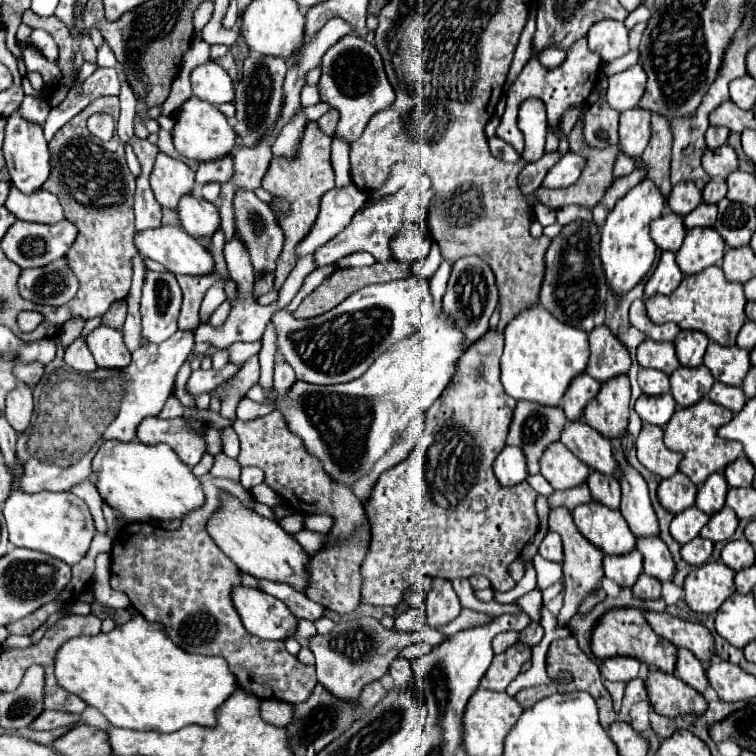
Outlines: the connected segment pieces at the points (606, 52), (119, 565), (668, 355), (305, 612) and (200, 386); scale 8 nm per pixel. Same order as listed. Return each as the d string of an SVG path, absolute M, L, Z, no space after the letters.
M605 19L587 33L589 49L595 51L603 61L613 61L617 57L623 57L629 51L627 45L627 29L621 21Z
M211 475L201 477L201 485L205 489L207 503L203 509L197 509L195 513L189 513L189 517L181 522L177 531L165 531L161 527L153 527L151 523L137 521L127 523L119 535L115 537L113 551L111 551L111 587L115 591L123 591L131 605L147 619L165 625L169 639L181 647L187 653L199 653L199 655L221 655L227 663L233 675L237 675L239 687L261 697L261 699L279 699L287 703L303 703L313 687L317 685L315 667L303 665L297 657L287 653L285 643L281 641L261 641L259 637L253 637L243 625L241 617L237 617L237 611L233 609L231 593L237 585L241 585L241 575L233 561L215 545L215 541L207 533L207 521L211 515L221 509L221 493L231 493L235 499L239 499L247 509L253 509L253 495L235 481L229 479L217 479Z
M645 339L637 347L637 361L641 367L659 369L671 375L679 367L679 359L675 355L673 343L657 343L653 339Z
M259 581L261 589L277 599L281 599L295 617L299 619L307 619L307 621L315 621L323 615L323 607L315 601L311 601L307 595L291 589L289 585L281 585L281 583L271 583L271 581Z
M227 363L221 371L215 371L215 369L209 369L209 371L197 369L197 371L191 373L191 379L189 379L189 391L191 391L193 395L203 393L203 391L211 391L211 389L219 387L225 379L233 377L237 371L239 371L239 367L235 367L233 363Z

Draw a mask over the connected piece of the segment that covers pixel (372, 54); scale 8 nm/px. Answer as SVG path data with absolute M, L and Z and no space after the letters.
M347 35L325 53L321 69L323 69L321 81L319 81L321 97L325 103L335 107L341 115L335 135L353 143L361 135L363 125L375 113L379 113L379 109L385 109L395 101L395 91L393 91L391 83L387 81L381 55L365 39L361 39L357 35Z

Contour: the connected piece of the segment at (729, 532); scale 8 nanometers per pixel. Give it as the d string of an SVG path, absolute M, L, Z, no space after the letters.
M723 507L717 515L711 515L709 523L701 529L701 537L709 539L709 541L729 541L737 529L737 515L733 513L733 509Z

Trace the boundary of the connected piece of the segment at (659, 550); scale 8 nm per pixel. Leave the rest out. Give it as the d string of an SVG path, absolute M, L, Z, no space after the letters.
M649 537L637 541L637 549L643 553L643 571L661 583L673 581L675 561L667 545L659 537Z

